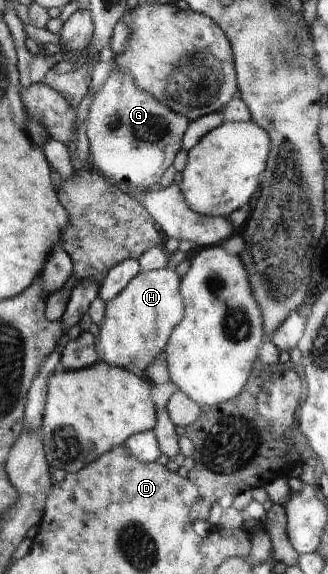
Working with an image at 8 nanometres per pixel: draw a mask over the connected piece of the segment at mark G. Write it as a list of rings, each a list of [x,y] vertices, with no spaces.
[[[121,68],[111,70],[109,78],[93,95],[85,121],[89,140],[89,158],[95,171],[126,191],[156,188],[163,174],[171,168],[175,156],[182,150],[182,139],[190,121],[158,102],[149,92],[143,92],[133,76]]]

